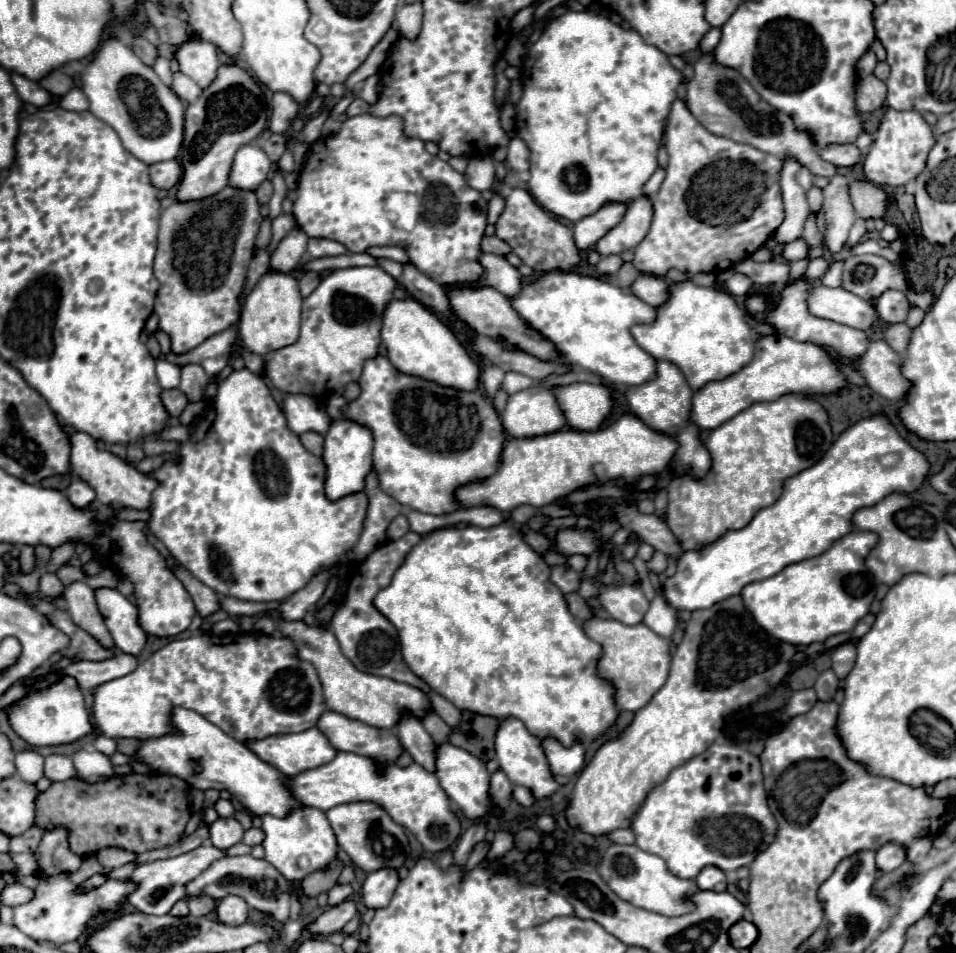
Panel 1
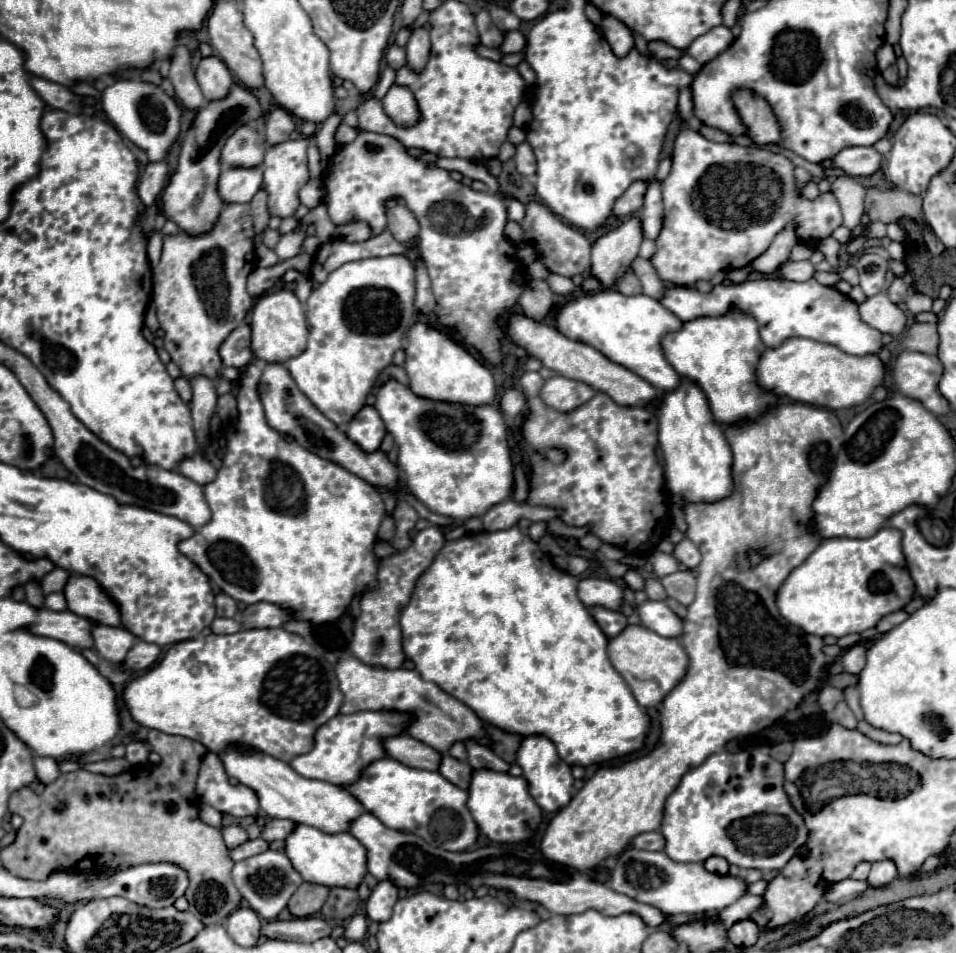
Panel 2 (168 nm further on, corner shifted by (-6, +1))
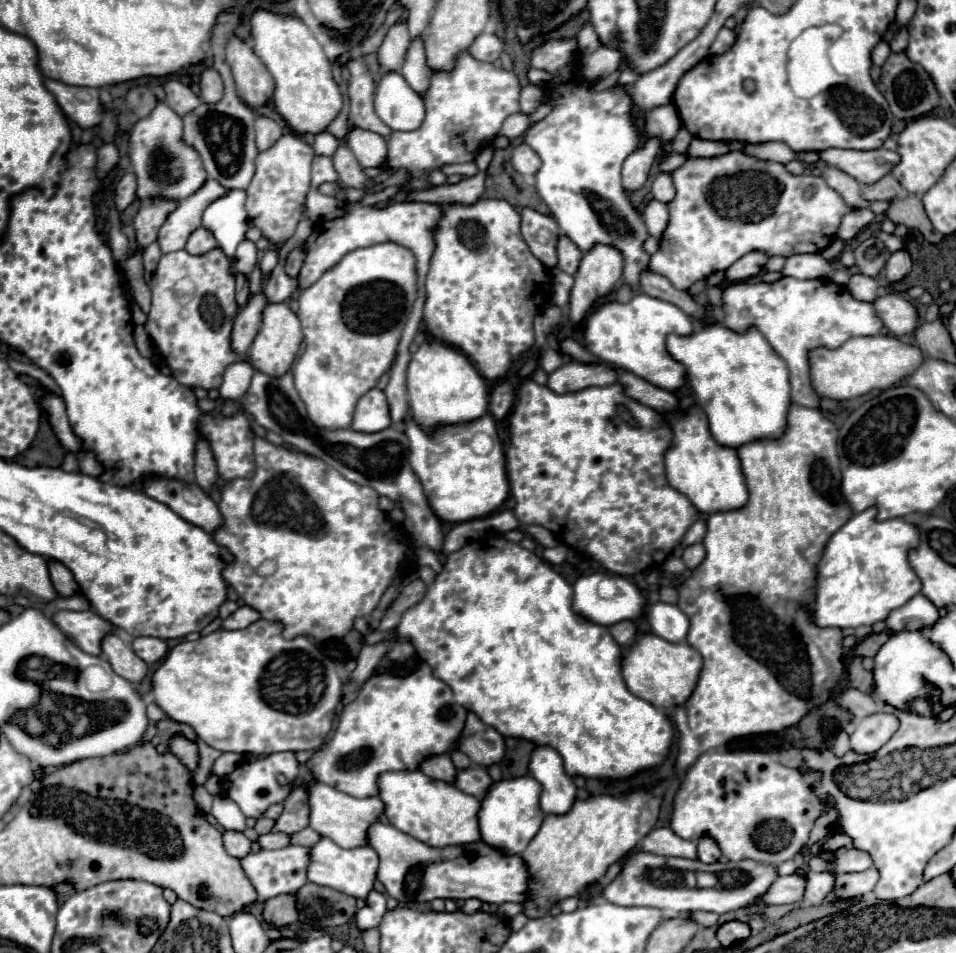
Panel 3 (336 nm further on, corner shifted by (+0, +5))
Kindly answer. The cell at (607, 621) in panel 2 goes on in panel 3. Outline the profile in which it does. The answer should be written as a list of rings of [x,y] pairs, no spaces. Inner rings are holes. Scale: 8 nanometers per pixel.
[[[624,620],[624,622],[616,622],[612,626],[608,626],[608,632],[612,634],[612,638],[620,644],[620,646],[628,646],[634,636],[636,636],[636,628],[630,620]]]

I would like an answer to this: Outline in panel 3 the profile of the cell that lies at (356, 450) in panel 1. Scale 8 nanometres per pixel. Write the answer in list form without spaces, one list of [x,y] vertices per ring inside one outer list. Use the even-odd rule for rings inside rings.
[[[372,388],[356,404],[354,422],[350,428],[356,432],[372,434],[372,432],[384,430],[386,426],[390,426],[390,414],[388,414],[388,404],[386,404],[384,392],[378,388]]]

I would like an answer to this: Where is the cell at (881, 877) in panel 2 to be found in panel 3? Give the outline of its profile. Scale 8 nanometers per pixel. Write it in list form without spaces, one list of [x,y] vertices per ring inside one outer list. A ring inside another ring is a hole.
[[[874,866],[856,874],[840,874],[836,876],[836,890],[828,900],[834,900],[834,898],[846,900],[856,896],[866,896],[868,892],[874,890],[878,878],[880,878],[880,872]]]

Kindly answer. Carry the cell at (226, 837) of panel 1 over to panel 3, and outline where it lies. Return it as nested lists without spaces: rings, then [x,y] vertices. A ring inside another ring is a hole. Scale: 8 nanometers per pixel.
[[[234,830],[224,832],[224,848],[230,856],[244,858],[250,852],[250,846],[252,842],[242,832],[234,832]]]

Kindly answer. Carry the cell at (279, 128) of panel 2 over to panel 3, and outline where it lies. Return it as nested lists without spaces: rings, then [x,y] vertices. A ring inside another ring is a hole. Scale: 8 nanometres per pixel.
[[[258,116],[256,118],[256,146],[258,150],[270,148],[282,136],[282,128],[274,118]]]

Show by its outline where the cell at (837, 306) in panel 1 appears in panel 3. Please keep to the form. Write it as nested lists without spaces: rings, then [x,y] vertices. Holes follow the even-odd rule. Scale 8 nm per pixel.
[[[884,294],[878,296],[872,304],[876,316],[882,320],[882,324],[888,328],[892,336],[904,336],[914,332],[918,314],[910,300],[904,300],[898,294]]]

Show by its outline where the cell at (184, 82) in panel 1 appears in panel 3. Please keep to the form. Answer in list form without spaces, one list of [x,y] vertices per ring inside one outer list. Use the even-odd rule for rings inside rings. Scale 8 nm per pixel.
[[[178,78],[166,80],[164,90],[166,90],[166,100],[164,102],[168,102],[168,106],[172,110],[176,110],[176,114],[180,114],[180,116],[192,112],[196,106],[202,104],[202,100],[190,90],[190,86],[182,84]]]

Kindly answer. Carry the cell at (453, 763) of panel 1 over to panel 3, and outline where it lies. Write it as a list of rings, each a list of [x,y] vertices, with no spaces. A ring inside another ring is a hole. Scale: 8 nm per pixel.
[[[518,776],[512,780],[498,780],[492,782],[480,800],[478,810],[478,824],[482,832],[482,840],[490,846],[504,850],[506,854],[522,854],[528,842],[540,830],[544,820],[544,812],[540,810],[540,784],[530,776]]]

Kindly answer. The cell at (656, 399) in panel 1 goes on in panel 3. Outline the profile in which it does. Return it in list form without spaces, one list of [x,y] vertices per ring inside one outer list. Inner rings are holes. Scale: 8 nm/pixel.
[[[690,406],[676,422],[670,424],[672,444],[664,454],[668,484],[684,494],[698,512],[712,514],[720,510],[736,510],[748,500],[746,482],[740,470],[736,450],[720,446],[708,430],[708,418],[700,406]]]

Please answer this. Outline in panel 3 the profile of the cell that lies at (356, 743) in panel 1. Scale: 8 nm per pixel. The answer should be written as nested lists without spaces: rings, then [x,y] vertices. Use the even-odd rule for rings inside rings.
[[[432,754],[432,756],[428,756],[426,760],[420,762],[418,770],[428,774],[434,780],[444,780],[444,782],[450,782],[450,784],[454,782],[454,774],[456,774],[456,768],[454,768],[448,754]]]

